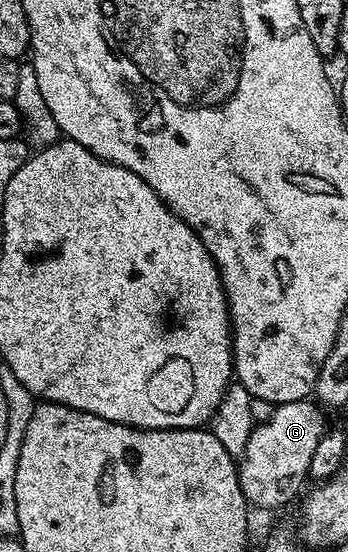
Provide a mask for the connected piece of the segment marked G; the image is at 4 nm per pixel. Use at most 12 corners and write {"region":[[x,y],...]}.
{"region":[[315,401],[281,402],[238,460],[249,507],[301,497],[326,431]]}

